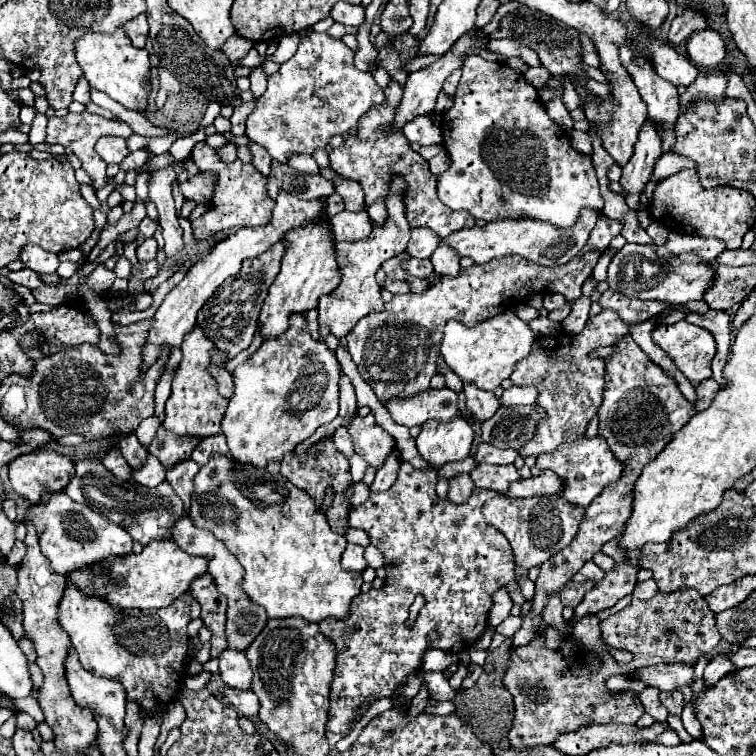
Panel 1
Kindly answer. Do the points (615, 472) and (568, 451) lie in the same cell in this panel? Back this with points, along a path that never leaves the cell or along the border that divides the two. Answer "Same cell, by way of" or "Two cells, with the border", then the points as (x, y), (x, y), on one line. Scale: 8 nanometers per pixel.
Same cell, by way of (593, 448)

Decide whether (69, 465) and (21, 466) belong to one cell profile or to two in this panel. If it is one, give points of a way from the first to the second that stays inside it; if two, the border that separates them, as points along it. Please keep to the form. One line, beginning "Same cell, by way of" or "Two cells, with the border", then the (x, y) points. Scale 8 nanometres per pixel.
Same cell, by way of (44, 469)

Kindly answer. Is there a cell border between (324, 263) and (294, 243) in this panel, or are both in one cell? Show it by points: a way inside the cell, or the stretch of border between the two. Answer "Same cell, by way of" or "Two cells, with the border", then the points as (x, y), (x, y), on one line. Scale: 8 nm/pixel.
Same cell, by way of (308, 257)

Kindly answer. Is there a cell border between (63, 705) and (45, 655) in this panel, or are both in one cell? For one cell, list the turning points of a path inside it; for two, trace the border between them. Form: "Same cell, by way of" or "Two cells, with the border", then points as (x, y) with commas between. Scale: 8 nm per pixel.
Same cell, by way of (52, 680)

